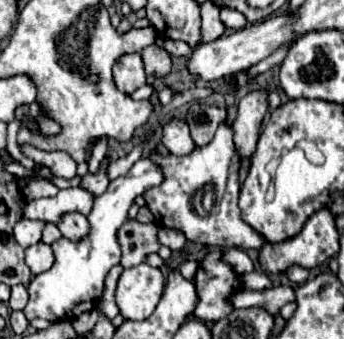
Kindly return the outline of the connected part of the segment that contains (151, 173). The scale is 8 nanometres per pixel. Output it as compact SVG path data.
M141 157L127 175L115 179L109 183L107 191L103 195L95 197L93 209L87 215L89 221L89 233L85 239L73 243L65 241L63 237L51 245L55 263L49 271L35 275L33 281L27 285L29 291L29 303L25 305L23 313L27 319L41 317L51 323L55 321L73 321L77 315L91 311L103 293L103 281L105 275L113 265L121 259L121 249L117 243L117 231L127 221L127 211L133 205L133 199L137 195L143 195L149 187L155 187L161 183L163 175L161 169L155 163L149 163L149 157Z

